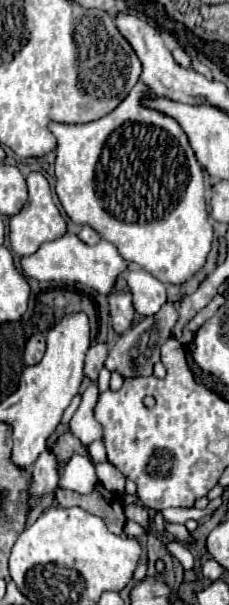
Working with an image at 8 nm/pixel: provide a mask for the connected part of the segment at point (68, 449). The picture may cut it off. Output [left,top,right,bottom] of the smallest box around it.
[50,431,88,469]

